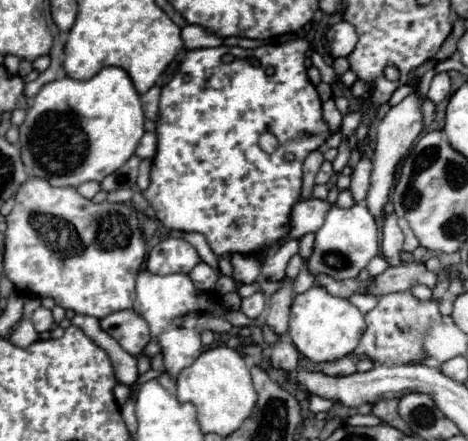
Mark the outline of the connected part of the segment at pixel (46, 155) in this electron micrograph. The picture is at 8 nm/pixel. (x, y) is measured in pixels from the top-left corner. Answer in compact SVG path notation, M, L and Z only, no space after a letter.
M106 67L90 81L76 81L64 77L40 89L28 107L26 119L20 127L20 153L22 161L34 177L46 179L54 187L76 187L84 181L102 181L114 169L120 169L136 151L144 135L146 115L142 111L140 95L134 89L128 73L118 67Z

